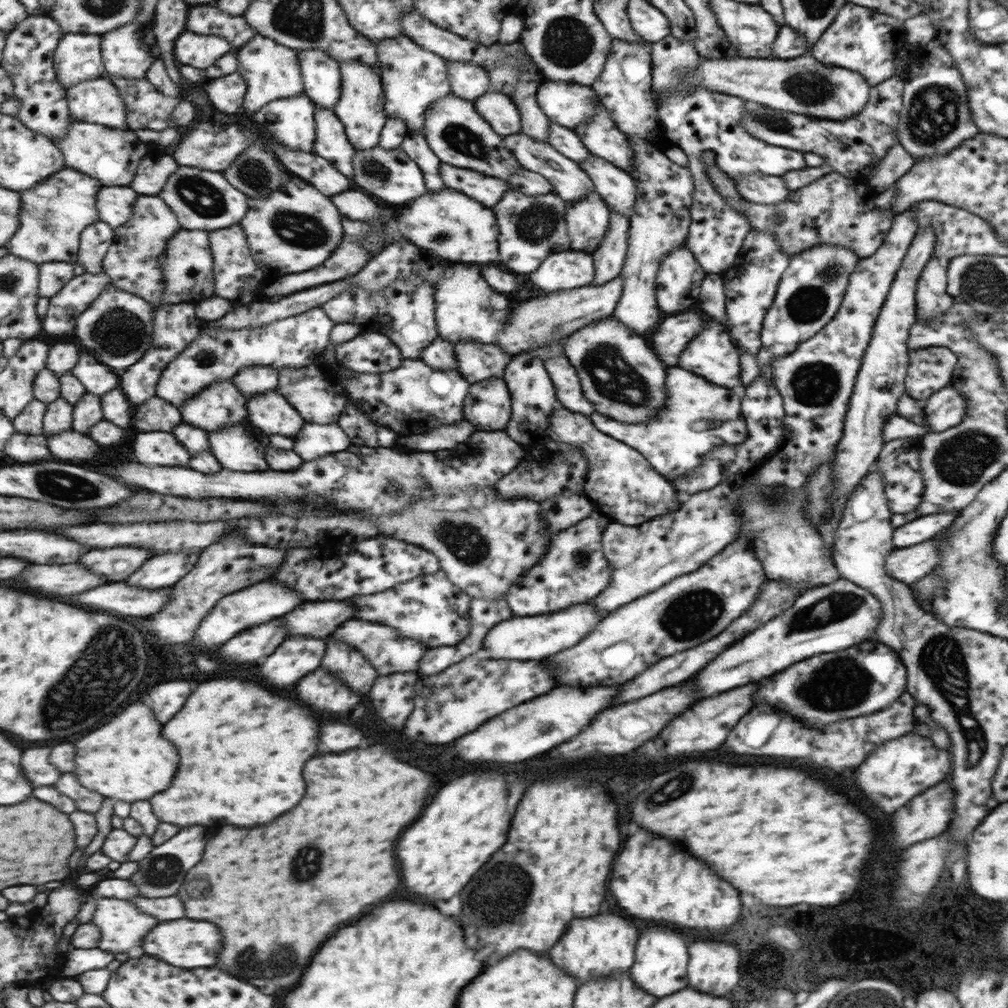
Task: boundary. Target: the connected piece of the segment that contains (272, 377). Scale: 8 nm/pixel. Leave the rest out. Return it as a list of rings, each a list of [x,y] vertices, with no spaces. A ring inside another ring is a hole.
[[[250,366],[240,370],[232,380],[247,397],[279,390],[280,374],[270,366]]]

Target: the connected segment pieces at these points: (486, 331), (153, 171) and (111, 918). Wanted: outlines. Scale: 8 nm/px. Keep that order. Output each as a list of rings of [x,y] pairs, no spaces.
[[[463,263],[448,266],[442,270],[442,277],[434,284],[436,330],[448,343],[457,341],[493,343],[496,334],[505,326],[511,312],[509,300],[511,296],[495,292],[480,275],[475,265],[463,266]]]
[[[153,148],[140,162],[140,168],[130,186],[141,195],[157,196],[167,186],[169,177],[179,168],[170,152],[165,151],[165,156],[159,154],[163,154],[163,150]]]
[[[101,898],[97,906],[93,922],[103,932],[99,948],[115,954],[129,954],[133,948],[141,948],[143,938],[159,924],[155,916],[139,912],[129,900]]]

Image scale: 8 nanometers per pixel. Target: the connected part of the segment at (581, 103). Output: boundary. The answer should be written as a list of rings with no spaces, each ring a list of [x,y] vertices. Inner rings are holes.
[[[542,78],[536,90],[536,102],[549,122],[573,131],[574,126],[584,125],[589,117],[595,117],[598,107],[603,106],[589,86]]]

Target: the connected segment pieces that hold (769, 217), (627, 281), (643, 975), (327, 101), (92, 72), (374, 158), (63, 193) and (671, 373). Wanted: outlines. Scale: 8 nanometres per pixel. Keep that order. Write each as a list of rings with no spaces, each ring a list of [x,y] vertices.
[[[711,154],[701,157],[701,165],[707,171],[708,180],[723,199],[733,207],[741,207],[745,219],[749,220],[750,230],[771,230],[780,250],[785,254],[797,254],[809,250],[817,244],[836,244],[855,251],[859,258],[871,256],[883,242],[888,228],[893,224],[896,214],[889,210],[880,210],[861,189],[859,180],[851,179],[839,172],[831,171],[821,178],[794,191],[789,191],[779,204],[759,205],[747,203],[736,191],[732,180],[714,163]]]
[[[628,140],[635,156],[635,173],[630,176],[636,183],[635,204],[633,204],[633,216],[628,218],[628,240],[627,252],[624,258],[624,264],[621,272],[618,274],[624,279],[623,292],[620,294],[619,301],[616,302],[616,308],[612,314],[621,324],[624,324],[636,335],[646,338],[647,334],[653,332],[656,326],[660,324],[661,314],[656,302],[656,272],[659,268],[659,261],[676,246],[683,244],[684,238],[690,224],[689,208],[691,206],[691,193],[696,186],[693,184],[690,172],[685,166],[679,166],[669,160],[661,152],[654,152],[653,147],[647,142],[637,142],[637,140]]]
[[[653,926],[641,932],[641,942],[638,940],[636,944],[636,962],[627,972],[633,982],[641,986],[641,990],[653,994],[655,998],[663,998],[681,990],[687,984],[685,964],[688,962],[683,934],[665,926]]]
[[[321,49],[298,52],[298,59],[306,96],[313,100],[316,108],[335,110],[343,94],[340,62]]]
[[[65,33],[54,54],[57,80],[65,90],[104,77],[103,37],[98,34]]]
[[[379,145],[373,150],[356,150],[353,166],[354,179],[360,190],[364,190],[386,206],[409,204],[426,191],[421,170],[400,149],[385,150]]]
[[[66,167],[40,182],[35,189],[20,191],[23,208],[21,208],[21,230],[8,242],[11,254],[39,264],[65,261],[75,264],[81,232],[100,220],[99,192],[104,184],[92,175],[80,170]]]
[[[675,366],[667,368],[665,393],[667,393],[667,400],[665,400],[664,408],[651,421],[643,424],[625,424],[595,411],[590,412],[588,417],[595,424],[597,430],[625,443],[627,446],[633,447],[633,450],[639,450],[644,458],[669,481],[675,477],[680,477],[683,473],[688,476],[693,469],[699,468],[703,458],[709,452],[713,452],[713,448],[721,445],[738,446],[747,440],[748,431],[743,412],[740,410],[741,394],[738,390],[717,386],[715,383],[709,382],[708,379],[693,374],[692,371]]]

